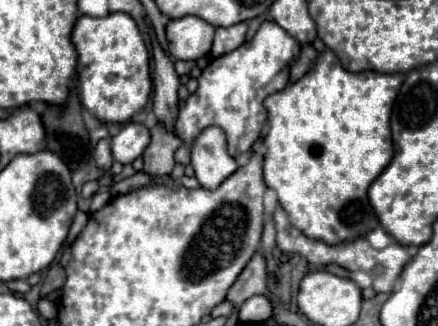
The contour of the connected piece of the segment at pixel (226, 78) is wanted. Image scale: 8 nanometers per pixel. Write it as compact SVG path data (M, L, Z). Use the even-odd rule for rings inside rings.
M263 21L249 45L241 45L233 53L213 59L203 69L199 77L197 93L191 95L187 99L187 105L181 107L179 111L175 123L177 137L193 145L193 141L199 137L203 129L211 125L219 125L225 131L227 149L231 157L249 151L251 145L259 139L261 129L267 121L267 109L263 107L263 101L267 99L267 95L285 89L285 85L279 87L273 81L275 75L279 75L285 67L291 67L291 61L297 59L299 53L301 53L301 45L295 39L291 39L287 31L283 31L273 21Z

